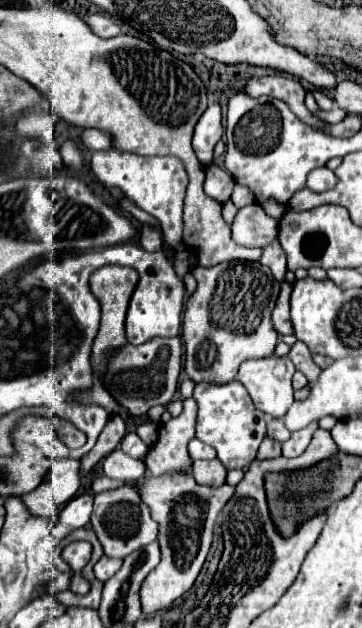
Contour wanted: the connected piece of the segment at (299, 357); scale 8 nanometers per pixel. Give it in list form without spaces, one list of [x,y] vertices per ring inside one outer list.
[[[296,341],[296,343],[292,345],[288,357],[290,357],[292,363],[296,365],[296,369],[302,371],[302,373],[306,375],[306,379],[308,379],[310,383],[318,379],[318,375],[320,375],[320,367],[312,361],[312,353],[310,353],[310,349],[306,347],[306,343]]]

